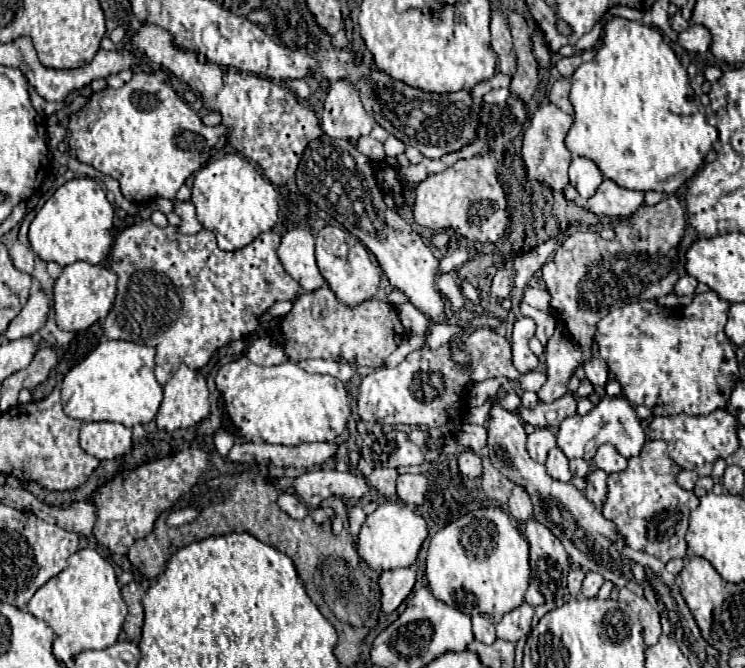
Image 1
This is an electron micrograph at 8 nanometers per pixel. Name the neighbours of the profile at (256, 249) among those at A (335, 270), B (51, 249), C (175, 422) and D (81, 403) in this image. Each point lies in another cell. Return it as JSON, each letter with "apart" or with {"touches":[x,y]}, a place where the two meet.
{"A":"apart","B":{"touches":[111,245]},"C":{"touches":[178,368]},"D":{"touches":[140,344]}}

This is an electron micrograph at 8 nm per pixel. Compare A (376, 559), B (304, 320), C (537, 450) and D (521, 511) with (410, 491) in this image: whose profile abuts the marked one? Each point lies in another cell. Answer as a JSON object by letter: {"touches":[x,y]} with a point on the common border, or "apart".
{"A":{"touches":[406,503]},"B":"apart","C":"apart","D":"apart"}

